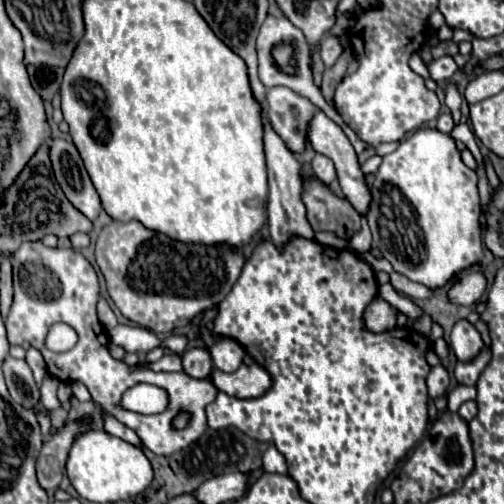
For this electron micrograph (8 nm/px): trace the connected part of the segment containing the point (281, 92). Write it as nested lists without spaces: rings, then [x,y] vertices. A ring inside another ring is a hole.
[[[270,88],[266,94],[266,116],[270,126],[292,154],[306,150],[308,126],[314,112],[312,102],[300,94],[294,94],[290,88]]]

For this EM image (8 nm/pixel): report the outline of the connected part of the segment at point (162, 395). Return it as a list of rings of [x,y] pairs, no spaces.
[[[138,384],[126,390],[120,398],[120,408],[138,414],[160,414],[168,408],[168,392],[152,384]]]

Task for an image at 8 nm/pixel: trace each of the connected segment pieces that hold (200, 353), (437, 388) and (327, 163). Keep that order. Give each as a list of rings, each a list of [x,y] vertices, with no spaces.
[[[192,348],[182,356],[182,366],[184,366],[184,374],[204,380],[212,374],[212,358],[208,354],[208,350],[204,348]]]
[[[442,364],[430,368],[430,374],[428,374],[428,394],[430,398],[436,398],[436,396],[442,396],[446,390],[448,390],[448,384],[450,384],[450,376],[446,372],[446,368]]]
[[[322,154],[314,156],[314,160],[312,160],[312,170],[314,170],[314,174],[316,174],[324,184],[330,184],[330,182],[336,178],[334,164],[332,164],[332,160],[330,160],[328,156],[322,156]]]

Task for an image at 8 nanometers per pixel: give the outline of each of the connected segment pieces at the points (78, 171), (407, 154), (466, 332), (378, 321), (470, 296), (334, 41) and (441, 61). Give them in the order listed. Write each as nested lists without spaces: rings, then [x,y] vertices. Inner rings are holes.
[[[52,140],[50,142],[50,160],[58,184],[62,186],[70,204],[80,210],[88,220],[96,220],[102,206],[98,192],[84,168],[84,162],[72,142]]]
[[[420,128],[410,134],[400,146],[384,156],[374,182],[372,204],[368,210],[368,226],[372,230],[372,244],[392,264],[394,272],[412,282],[430,286],[430,290],[446,288],[448,282],[464,268],[482,258],[482,232],[480,232],[480,196],[476,172],[464,166],[456,142],[434,128]]]
[[[460,320],[452,328],[450,346],[452,346],[458,360],[472,360],[472,356],[478,356],[484,342],[482,342],[478,330],[468,320]]]
[[[380,296],[364,310],[364,326],[370,332],[386,332],[396,326],[396,310]]]
[[[468,272],[450,288],[450,300],[462,306],[476,304],[486,292],[486,276],[484,272]]]
[[[328,34],[328,36],[324,38],[324,42],[322,42],[322,48],[320,48],[320,56],[322,56],[324,66],[326,66],[326,68],[332,66],[332,64],[340,58],[342,52],[344,52],[344,46],[342,46],[340,38],[334,36],[334,34]]]
[[[442,56],[438,60],[432,60],[426,64],[428,66],[428,72],[430,72],[430,78],[432,80],[450,80],[452,74],[458,70],[456,62],[450,58],[450,56]]]

